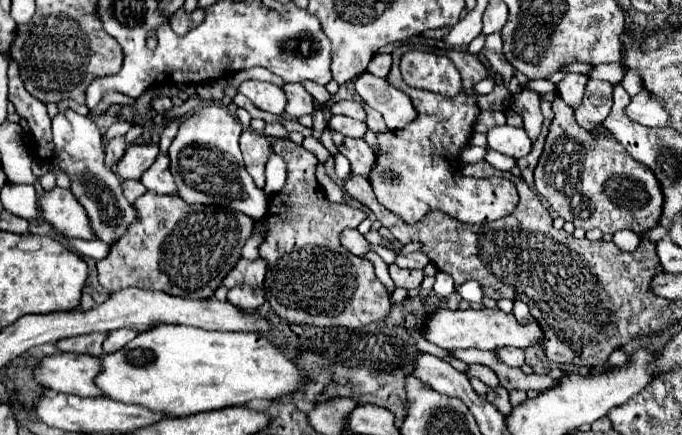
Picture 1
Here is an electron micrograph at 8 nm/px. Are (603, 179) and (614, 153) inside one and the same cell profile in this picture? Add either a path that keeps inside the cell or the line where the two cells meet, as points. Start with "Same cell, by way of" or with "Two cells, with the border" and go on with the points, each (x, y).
Same cell, by way of (604, 175), (607, 159)

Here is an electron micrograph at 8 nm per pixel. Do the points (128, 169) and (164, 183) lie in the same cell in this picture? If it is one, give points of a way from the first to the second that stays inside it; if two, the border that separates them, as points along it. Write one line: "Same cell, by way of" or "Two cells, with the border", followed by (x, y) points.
Two cells, with the border (141, 180), (143, 173), (145, 173), (145, 171), (148, 171), (151, 168), (151, 165), (155, 163), (160, 152)

